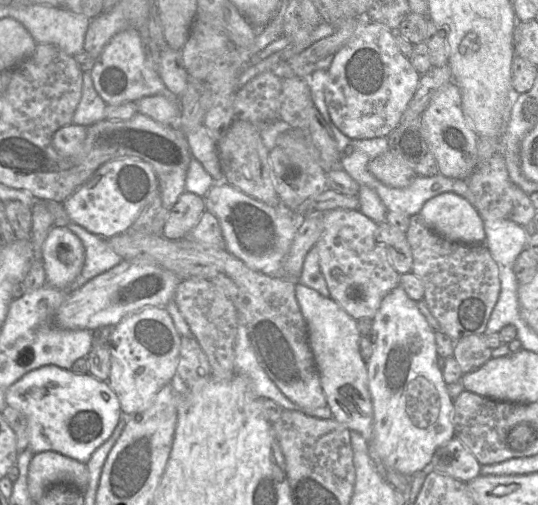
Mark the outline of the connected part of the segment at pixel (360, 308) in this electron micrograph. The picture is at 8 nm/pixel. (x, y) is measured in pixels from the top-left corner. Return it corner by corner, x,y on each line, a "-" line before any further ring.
333,209
322,213
322,234
315,244
319,262
330,298
343,308
352,318
373,319
383,298
399,286
400,275
392,267
388,253
378,240
378,224
364,215
360,210

